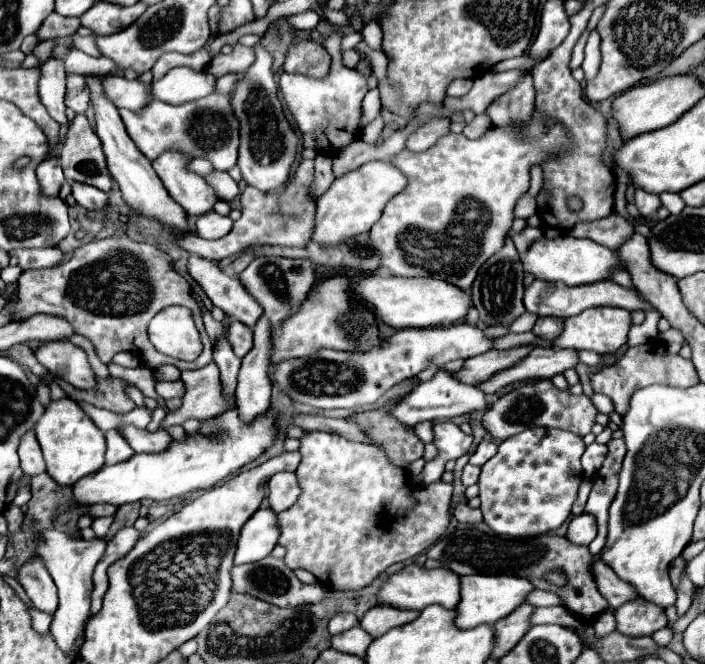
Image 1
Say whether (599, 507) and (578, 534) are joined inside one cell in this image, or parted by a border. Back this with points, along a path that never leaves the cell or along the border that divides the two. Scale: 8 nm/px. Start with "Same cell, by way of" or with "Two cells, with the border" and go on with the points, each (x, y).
Two cells, with the border (584, 511), (588, 512), (589, 514), (592, 514), (596, 518), (598, 526), (597, 537), (588, 546)

